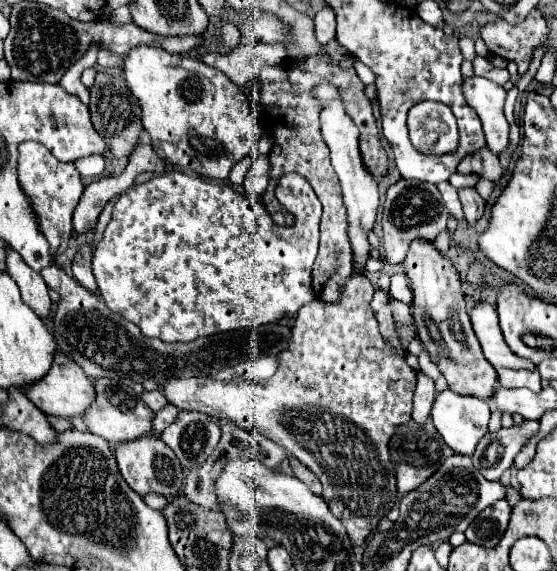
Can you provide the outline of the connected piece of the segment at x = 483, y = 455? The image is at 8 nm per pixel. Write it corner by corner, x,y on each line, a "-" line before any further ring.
525,420
513,428
501,428
499,432
487,432
473,452
473,466
487,478
499,480
501,474
513,466
513,458
519,454
525,440
539,432
537,420

